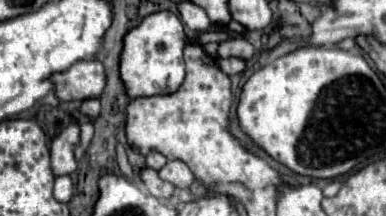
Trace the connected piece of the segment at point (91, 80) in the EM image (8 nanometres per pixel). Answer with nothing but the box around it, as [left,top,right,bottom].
[52,60,104,102]

